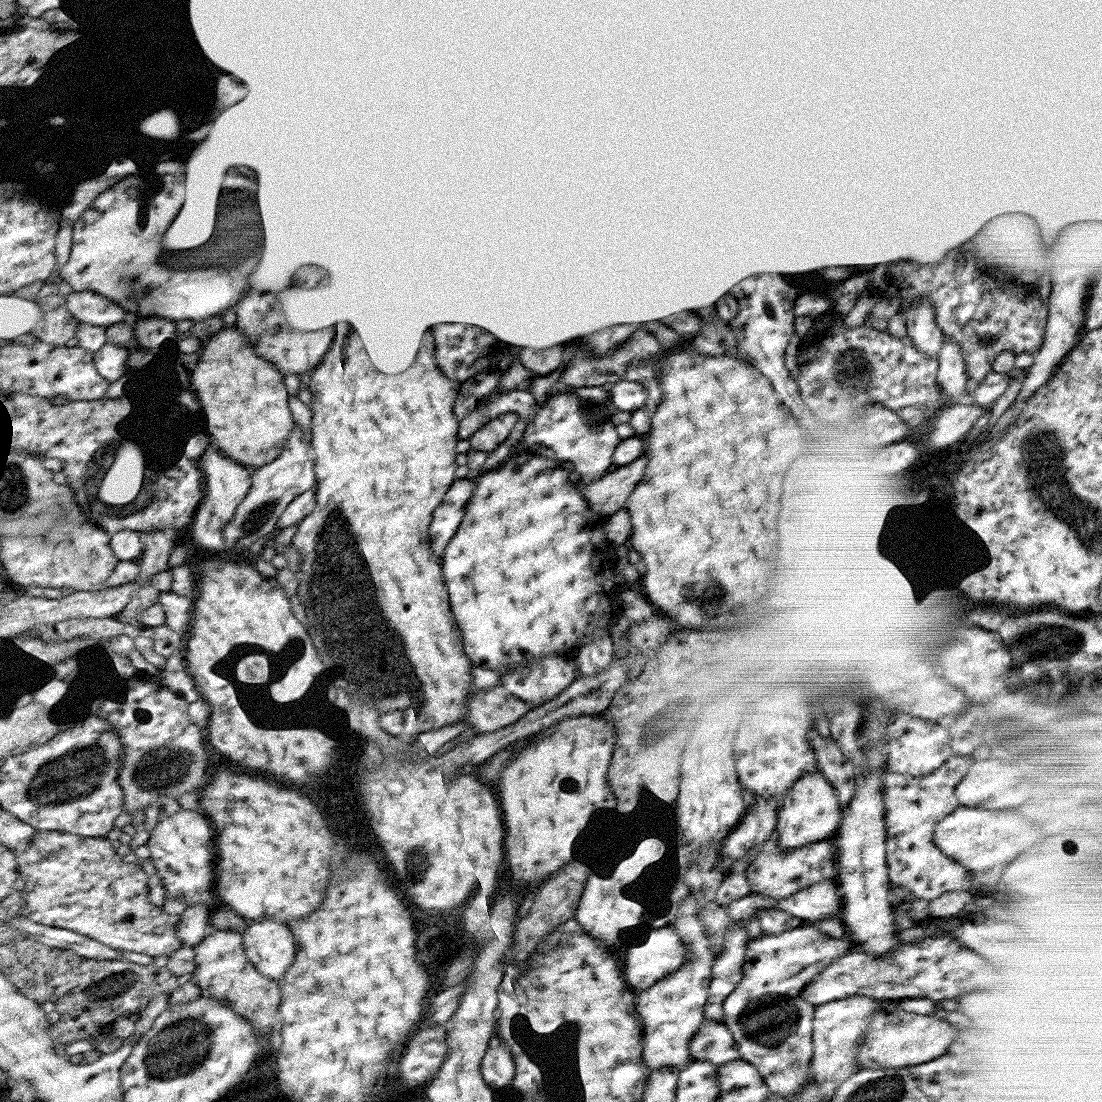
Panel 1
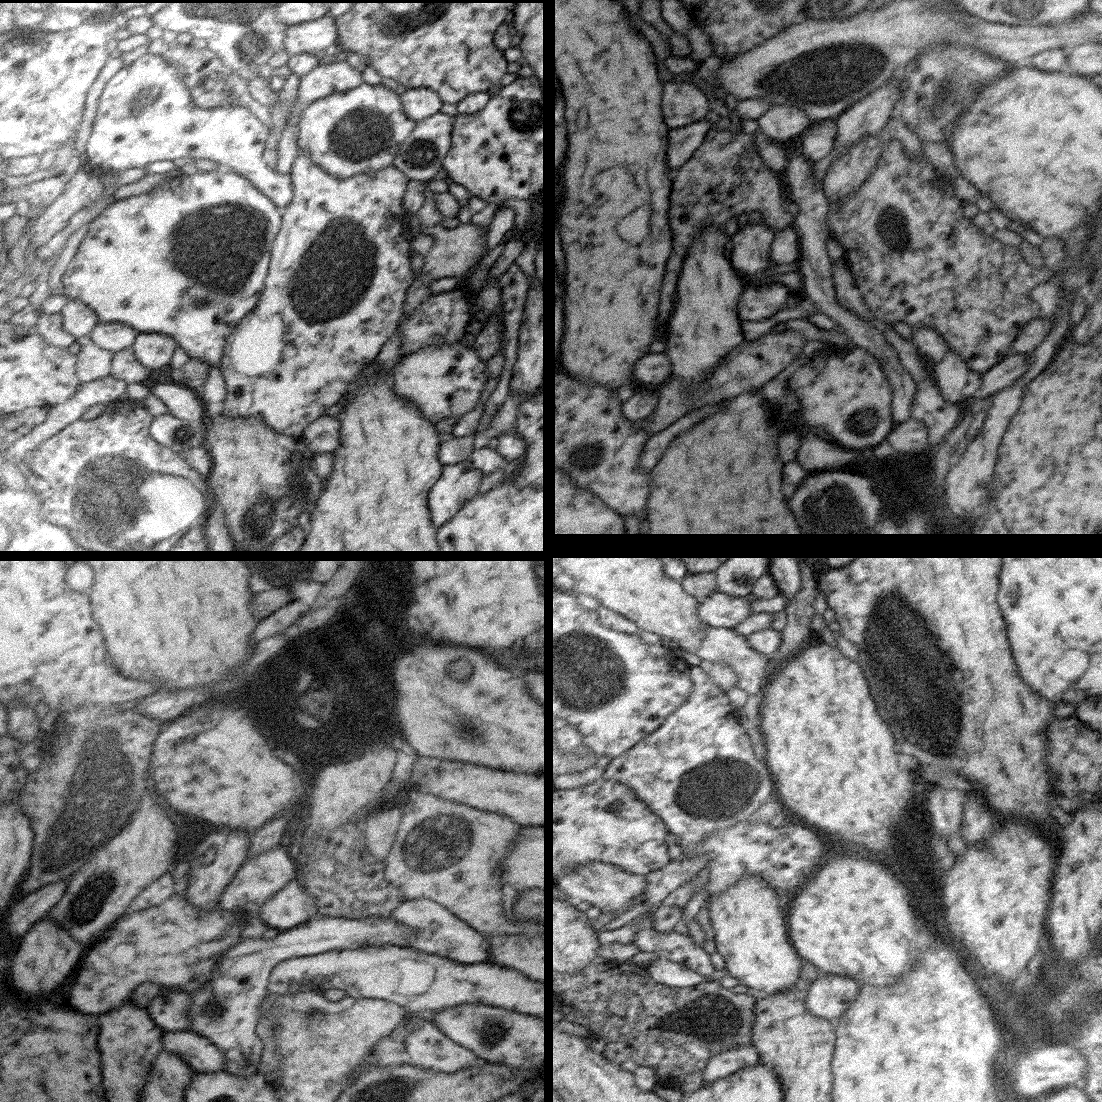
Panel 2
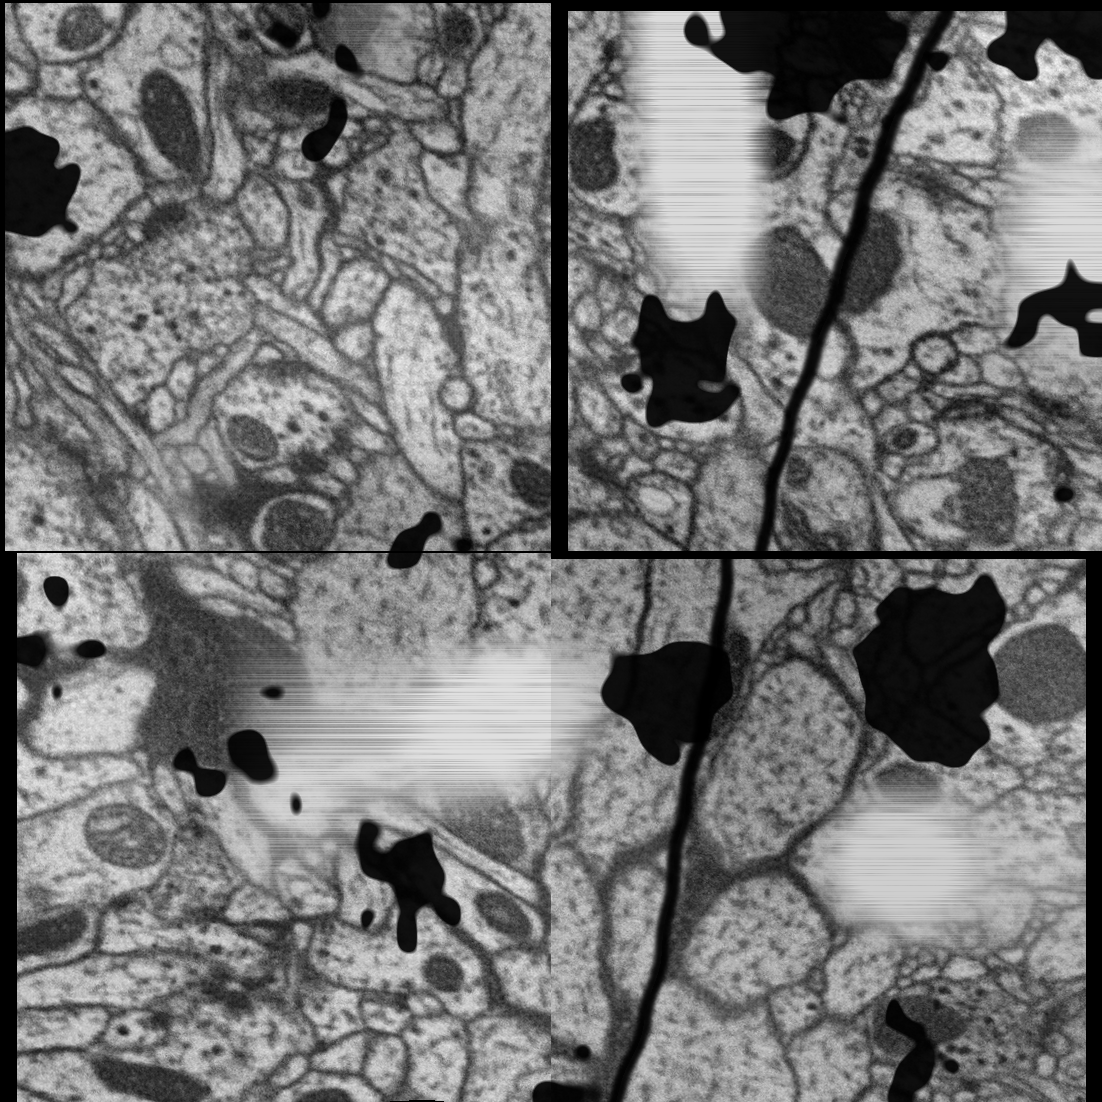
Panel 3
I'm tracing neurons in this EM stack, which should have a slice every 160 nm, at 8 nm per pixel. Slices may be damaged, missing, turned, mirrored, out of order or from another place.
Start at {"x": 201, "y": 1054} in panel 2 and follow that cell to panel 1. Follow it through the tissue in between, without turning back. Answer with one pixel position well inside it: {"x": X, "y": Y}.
{"x": 713, "y": 1043}

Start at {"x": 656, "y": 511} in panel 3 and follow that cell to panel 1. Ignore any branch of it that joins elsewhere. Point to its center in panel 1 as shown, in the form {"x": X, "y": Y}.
{"x": 446, "y": 518}

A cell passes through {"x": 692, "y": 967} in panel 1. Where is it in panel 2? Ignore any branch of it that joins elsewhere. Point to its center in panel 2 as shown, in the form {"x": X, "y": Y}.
{"x": 128, "y": 1040}

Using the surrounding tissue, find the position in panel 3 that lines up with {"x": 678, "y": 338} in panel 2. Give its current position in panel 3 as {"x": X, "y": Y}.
{"x": 441, "y": 360}

